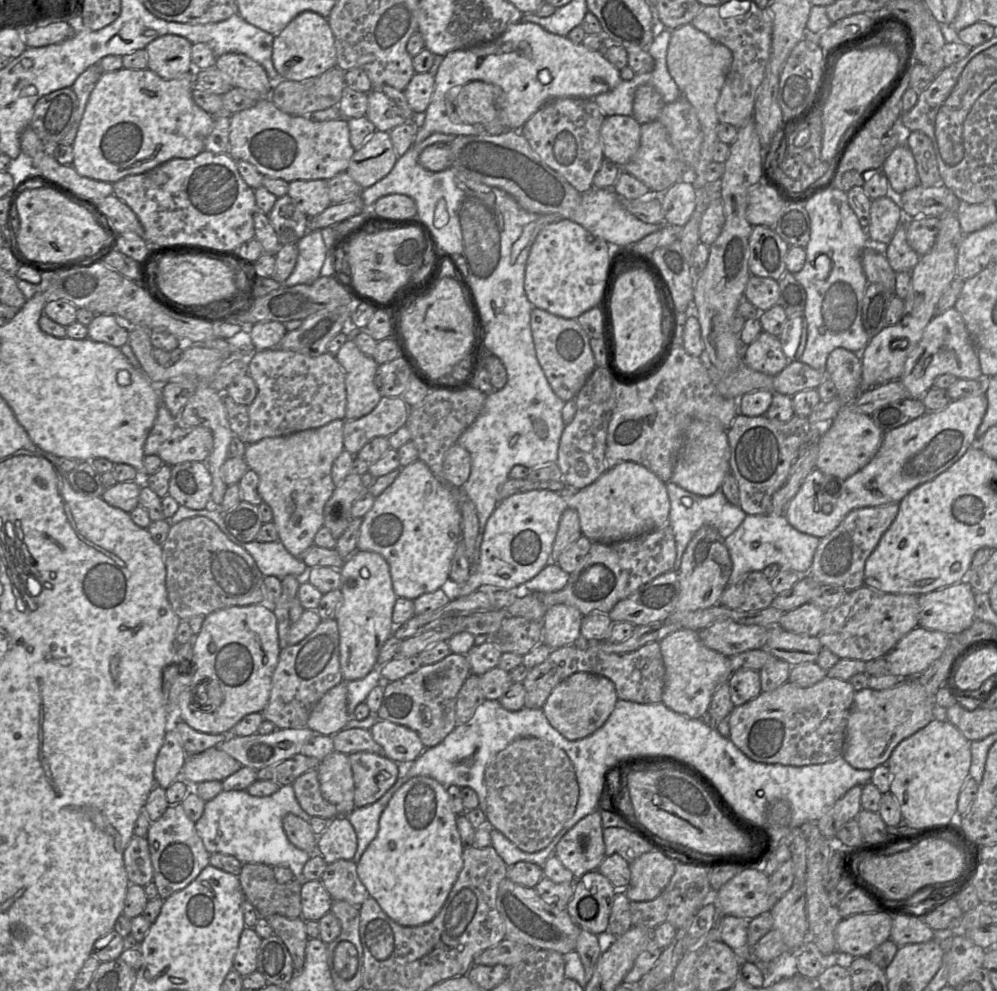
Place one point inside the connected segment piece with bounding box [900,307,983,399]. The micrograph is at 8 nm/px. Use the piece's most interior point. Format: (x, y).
(946, 346)

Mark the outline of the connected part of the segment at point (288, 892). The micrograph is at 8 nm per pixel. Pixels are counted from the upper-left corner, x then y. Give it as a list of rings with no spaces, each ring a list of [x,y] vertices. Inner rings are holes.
[[[243,864],[238,876],[245,901],[256,909],[259,918],[281,915],[301,918],[301,888],[303,880],[286,884],[277,882],[272,867],[265,864]]]

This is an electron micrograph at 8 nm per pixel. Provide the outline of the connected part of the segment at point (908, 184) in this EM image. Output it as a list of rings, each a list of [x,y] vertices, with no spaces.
[[[906,144],[898,145],[885,159],[881,171],[887,177],[890,193],[900,196],[918,184],[914,156]]]

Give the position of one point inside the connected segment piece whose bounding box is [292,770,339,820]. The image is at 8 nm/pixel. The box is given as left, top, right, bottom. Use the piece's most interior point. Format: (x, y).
(306, 787)

